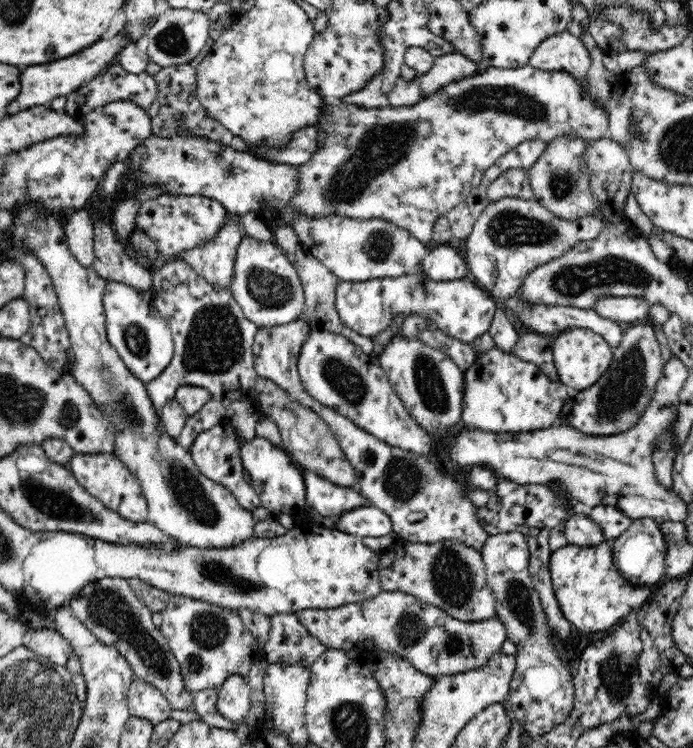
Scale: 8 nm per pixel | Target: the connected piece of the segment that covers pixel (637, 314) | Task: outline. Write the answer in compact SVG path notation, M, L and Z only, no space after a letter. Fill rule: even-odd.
M614 296L600 299L593 308L602 318L618 323L650 322L651 304L638 296Z

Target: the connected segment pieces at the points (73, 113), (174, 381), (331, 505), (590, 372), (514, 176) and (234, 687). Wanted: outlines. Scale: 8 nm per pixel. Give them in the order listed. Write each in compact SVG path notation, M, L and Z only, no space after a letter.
M115 62L106 71L98 74L96 78L93 78L88 84L82 86L79 91L84 94L84 102L78 108L66 108L66 113L72 119L83 122L83 116L87 112L101 106L109 105L114 101L130 101L142 107L144 111L147 111L149 106L156 100L158 87L156 81L154 81L154 77L146 73L146 71L137 75L130 74Z
M185 262L158 266L153 270L152 281L149 291L154 299L154 306L168 322L168 327L174 337L174 354L170 364L154 378L154 381L145 384L146 393L152 401L156 415L159 416L160 409L167 402L175 399L175 393L183 385L200 386L208 390L212 397L225 401L255 401L258 396L256 384L259 376L253 363L253 344L259 328L244 316L230 288L210 285Z
M294 462L300 469L306 487L306 506L322 516L338 516L356 506L369 504L368 500L356 489L336 486L333 482L318 476L315 472Z
M569 329L557 334L552 348L553 363L556 367L558 380L564 384L569 391L578 392L593 386L608 370L612 362L613 349L599 334L588 329Z
M508 168L498 178L488 184L489 200L500 200L506 196L517 196L524 200L535 198L531 190L529 176L525 168Z
M240 675L229 676L218 687L216 711L232 723L233 728L242 725L250 712L250 694L252 690L247 679Z

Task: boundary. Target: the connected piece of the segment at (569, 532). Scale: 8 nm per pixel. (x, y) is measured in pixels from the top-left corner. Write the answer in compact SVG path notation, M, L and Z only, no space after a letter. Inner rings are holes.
M574 513L564 522L564 525L565 536L570 544L591 547L607 542L604 532L598 526L598 523L583 513Z

